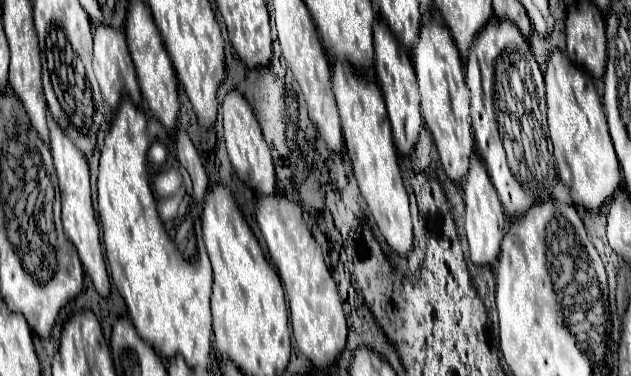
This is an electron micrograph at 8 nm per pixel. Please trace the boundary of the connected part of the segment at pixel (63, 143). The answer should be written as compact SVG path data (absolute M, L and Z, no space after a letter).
M47 115L47 123L49 123L49 131L51 131L51 155L53 155L53 161L55 161L57 179L59 179L59 191L61 191L61 203L63 203L65 235L77 247L81 263L83 263L85 271L89 273L89 277L93 279L97 293L101 297L107 297L111 283L109 283L107 265L105 265L105 259L103 259L103 247L101 247L101 239L99 239L99 225L97 225L95 209L93 209L93 201L91 201L87 159L75 147L75 143L67 137L67 133L59 127L59 123L55 123L55 119L51 115Z

